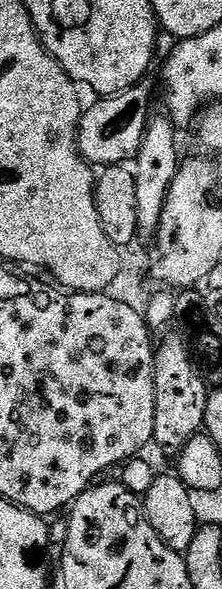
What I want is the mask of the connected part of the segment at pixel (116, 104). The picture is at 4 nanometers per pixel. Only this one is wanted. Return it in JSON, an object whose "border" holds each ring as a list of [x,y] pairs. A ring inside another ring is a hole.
{"border":[[[142,88],[125,90],[122,94],[110,94],[97,100],[93,107],[86,109],[77,125],[77,147],[85,161],[97,168],[106,166],[120,166],[136,159],[139,148],[143,144],[145,126],[149,123],[151,109],[149,110],[149,94]]]}

